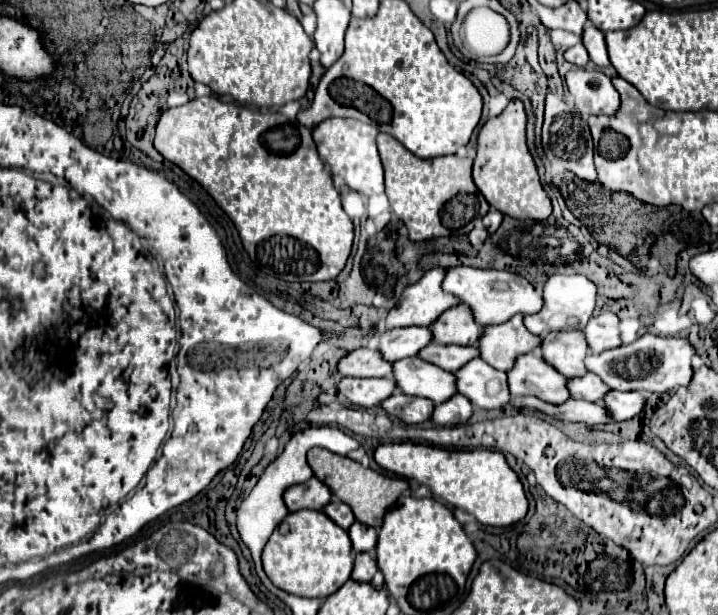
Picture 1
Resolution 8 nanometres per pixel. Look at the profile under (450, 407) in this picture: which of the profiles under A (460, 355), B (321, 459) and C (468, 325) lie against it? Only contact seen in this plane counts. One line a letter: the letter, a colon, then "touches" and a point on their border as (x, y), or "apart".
A: apart
B: apart
C: apart

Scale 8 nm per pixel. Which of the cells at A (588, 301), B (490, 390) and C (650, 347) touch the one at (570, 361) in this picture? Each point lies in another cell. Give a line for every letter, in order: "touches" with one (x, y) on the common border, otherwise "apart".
A: touches (562, 330)
B: apart
C: touches (583, 361)

